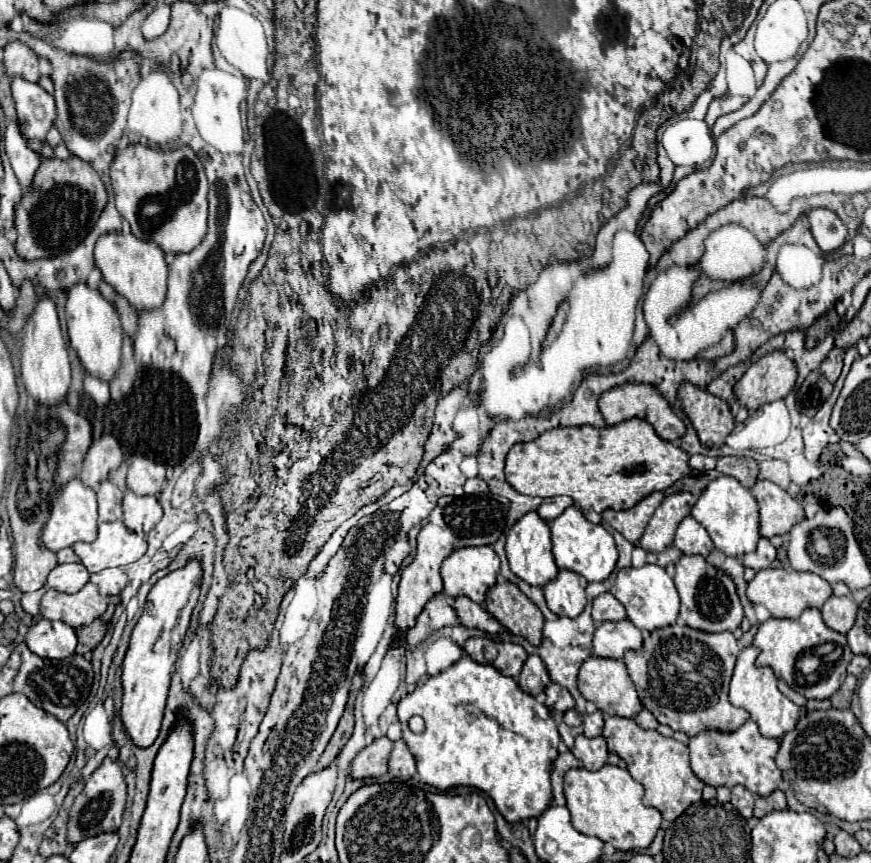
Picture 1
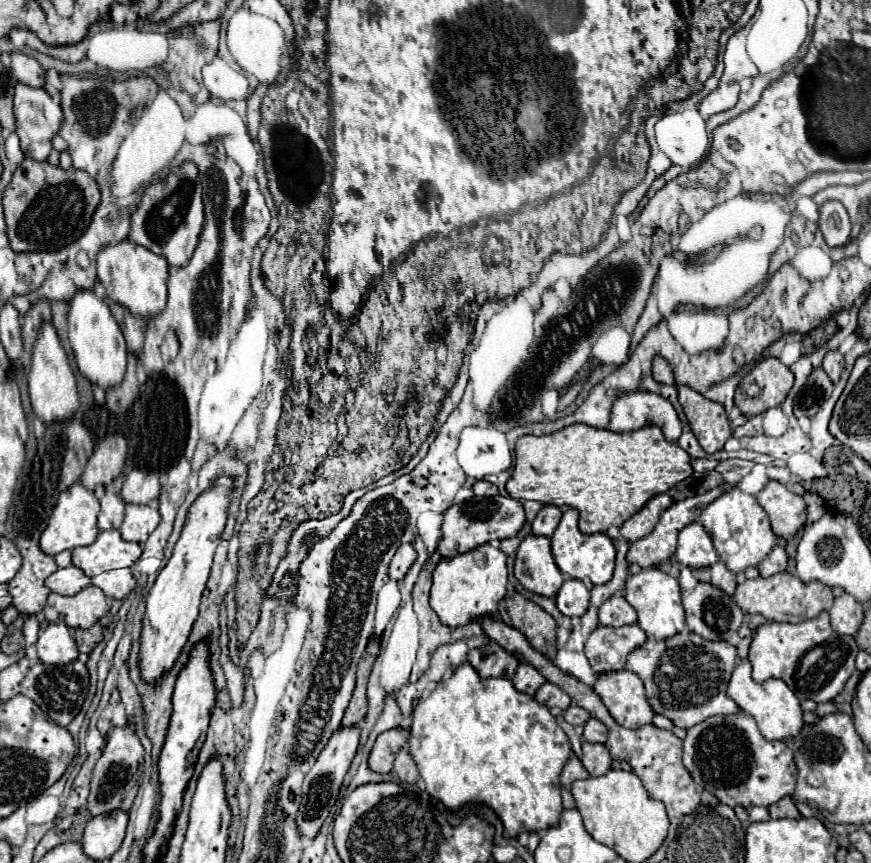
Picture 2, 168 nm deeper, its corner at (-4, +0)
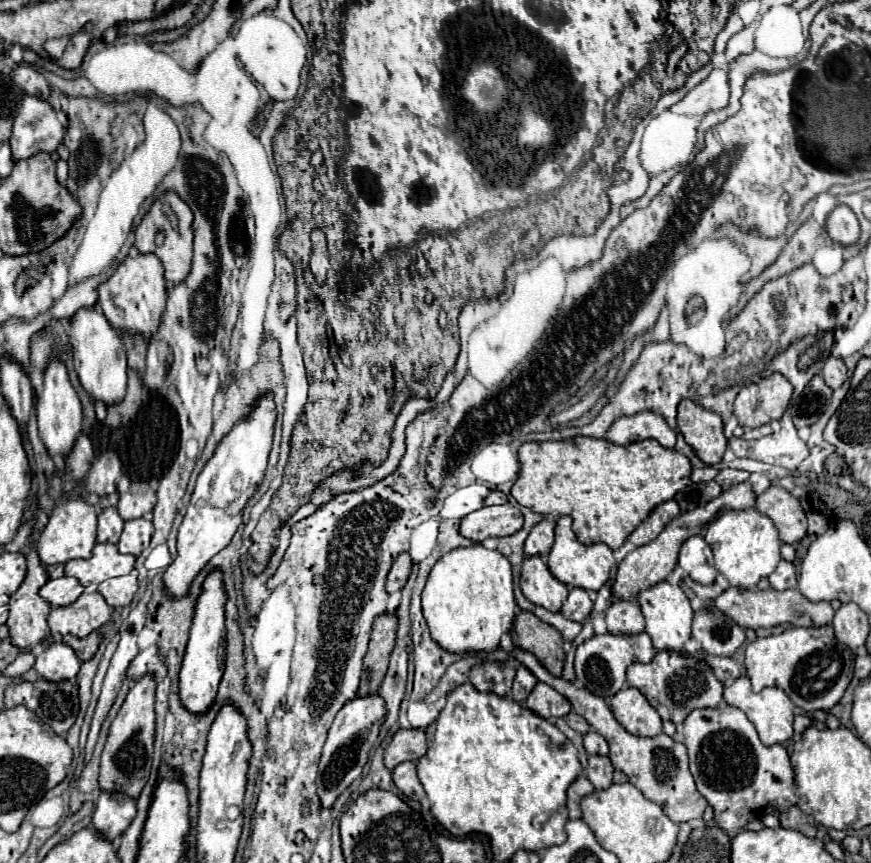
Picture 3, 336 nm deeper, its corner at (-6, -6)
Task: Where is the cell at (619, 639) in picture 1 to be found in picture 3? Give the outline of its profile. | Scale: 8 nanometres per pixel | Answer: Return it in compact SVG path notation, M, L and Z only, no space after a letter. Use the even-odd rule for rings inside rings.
M610 632L598 634L586 640L584 644L580 644L576 650L576 660L574 660L576 680L592 694L610 700L626 684L626 668L634 662L634 658L638 662L650 662L652 656L654 656L654 648L646 632L640 632L636 636L616 636Z

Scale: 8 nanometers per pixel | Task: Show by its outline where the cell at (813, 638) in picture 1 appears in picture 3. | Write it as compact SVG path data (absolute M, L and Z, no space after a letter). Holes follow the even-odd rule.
M832 626L822 628L790 628L782 634L756 638L746 648L746 670L752 680L752 690L760 692L764 686L776 686L806 712L836 706L848 688L854 672L854 654L846 644L838 642Z

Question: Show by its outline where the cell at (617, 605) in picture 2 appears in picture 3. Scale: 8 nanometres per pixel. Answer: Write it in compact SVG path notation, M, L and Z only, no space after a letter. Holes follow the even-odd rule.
M614 600L606 610L608 632L612 634L638 634L644 630L644 618L636 602Z

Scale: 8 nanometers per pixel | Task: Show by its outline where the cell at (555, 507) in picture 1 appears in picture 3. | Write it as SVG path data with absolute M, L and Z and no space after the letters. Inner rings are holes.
M546 518L542 522L538 522L526 538L526 544L524 544L526 556L534 556L534 554L548 556L552 542L554 542L554 528L556 528L556 524Z

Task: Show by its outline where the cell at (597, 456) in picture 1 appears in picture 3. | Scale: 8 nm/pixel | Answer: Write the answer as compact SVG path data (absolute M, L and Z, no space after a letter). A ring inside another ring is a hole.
M576 436L560 442L526 442L518 448L520 476L512 486L512 496L520 506L526 506L542 516L572 516L576 538L582 544L604 542L612 550L620 548L632 530L662 502L672 500L676 492L690 486L690 460L676 450L662 448L656 440L640 440L618 446L604 438Z

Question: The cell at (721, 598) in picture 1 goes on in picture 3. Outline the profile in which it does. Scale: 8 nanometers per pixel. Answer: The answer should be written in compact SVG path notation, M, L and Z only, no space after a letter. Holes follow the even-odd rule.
M712 602L694 614L692 636L714 656L732 656L746 640L744 628L730 622Z

